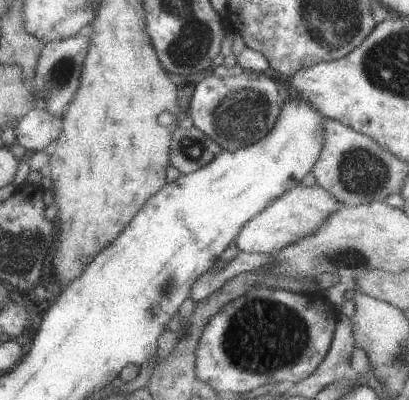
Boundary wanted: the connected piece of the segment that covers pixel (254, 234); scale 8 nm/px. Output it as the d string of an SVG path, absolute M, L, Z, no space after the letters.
M299 185L291 190L287 190L285 194L281 194L267 204L257 216L253 216L237 234L237 238L233 240L233 244L237 246L238 252L258 252L269 254L283 250L285 246L301 240L303 236L315 232L325 218L329 218L331 212L335 212L339 206L343 206L343 202L335 200L331 194L325 192L319 186Z

